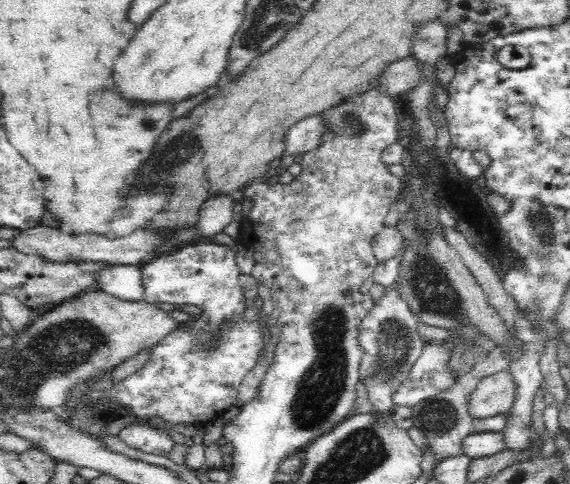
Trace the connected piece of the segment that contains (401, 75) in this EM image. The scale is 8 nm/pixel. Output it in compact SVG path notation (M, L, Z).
M412 57L391 63L379 77L379 82L374 85L383 89L388 95L396 95L412 90L421 81L421 64Z

